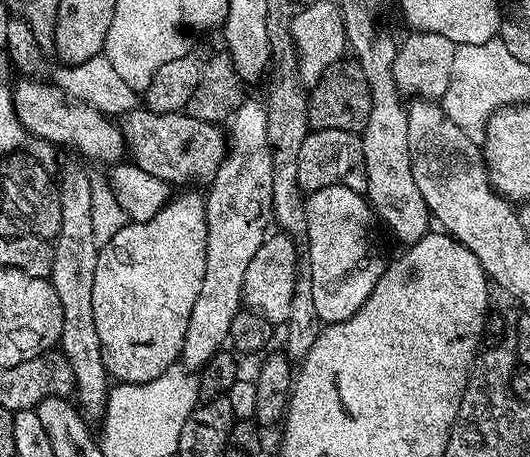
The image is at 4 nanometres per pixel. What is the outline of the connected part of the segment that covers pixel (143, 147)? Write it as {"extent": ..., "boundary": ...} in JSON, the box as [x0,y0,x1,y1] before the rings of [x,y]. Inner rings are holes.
{"extent":[119,107,230,183],"boundary":[[[137,107],[123,115],[119,122],[124,136],[124,148],[131,164],[142,167],[158,179],[175,181],[204,181],[211,183],[230,146],[219,124],[194,119],[188,112],[155,113],[147,107]]]}

